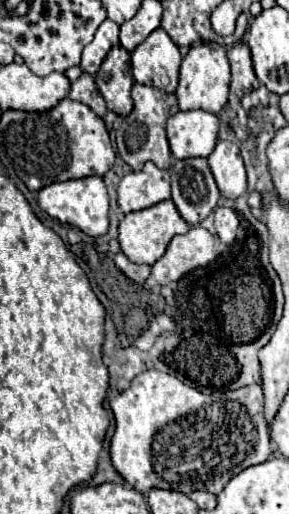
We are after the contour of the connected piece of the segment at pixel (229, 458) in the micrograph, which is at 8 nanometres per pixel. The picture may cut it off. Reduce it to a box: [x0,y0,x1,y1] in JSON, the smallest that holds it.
[111,367,271,495]

